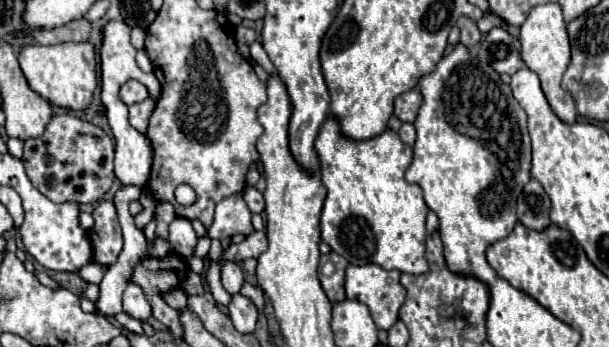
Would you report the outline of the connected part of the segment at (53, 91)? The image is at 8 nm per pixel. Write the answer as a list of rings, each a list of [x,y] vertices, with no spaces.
[[[63,42],[53,46],[27,44],[19,48],[17,58],[29,86],[51,104],[57,104],[61,108],[71,108],[71,110],[83,110],[89,106],[93,90],[97,86],[95,50],[89,42],[83,42],[83,44]]]

